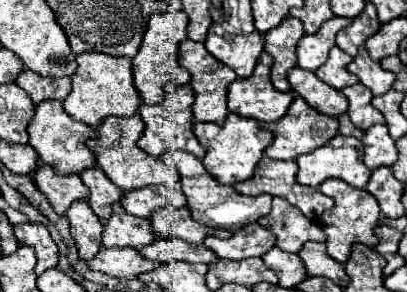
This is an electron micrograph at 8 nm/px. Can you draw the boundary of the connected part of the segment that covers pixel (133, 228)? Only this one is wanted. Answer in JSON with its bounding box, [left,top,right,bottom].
[103,204,155,250]

